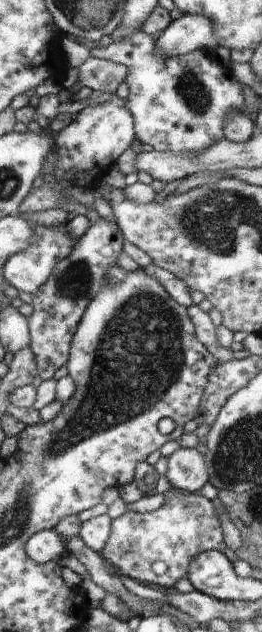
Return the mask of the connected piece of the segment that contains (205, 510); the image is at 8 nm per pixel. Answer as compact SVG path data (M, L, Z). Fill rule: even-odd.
M172 488L156 511L140 513L126 510L121 517L113 519L111 534L100 555L110 567L126 577L170 589L179 579L187 577L188 564L195 555L206 550L222 552L225 547L220 518L212 501ZM156 561L166 565L162 575L152 571L152 563Z

